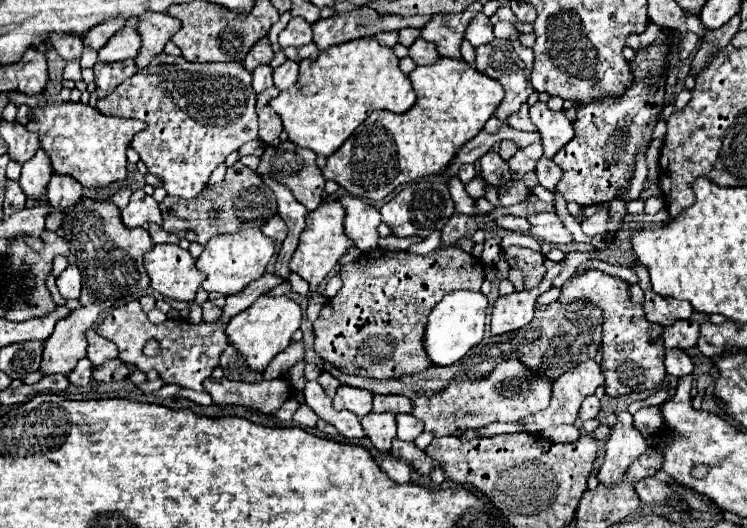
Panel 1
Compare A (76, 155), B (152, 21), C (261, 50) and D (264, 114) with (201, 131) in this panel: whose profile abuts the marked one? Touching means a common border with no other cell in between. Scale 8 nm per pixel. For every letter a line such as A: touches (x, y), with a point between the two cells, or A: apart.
A: touches (125, 118)
B: touches (150, 61)
C: touches (245, 68)
D: touches (257, 116)

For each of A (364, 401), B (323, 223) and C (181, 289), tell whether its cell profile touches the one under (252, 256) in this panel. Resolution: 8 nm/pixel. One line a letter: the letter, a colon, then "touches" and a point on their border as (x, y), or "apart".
A: apart
B: apart
C: touches (200, 272)

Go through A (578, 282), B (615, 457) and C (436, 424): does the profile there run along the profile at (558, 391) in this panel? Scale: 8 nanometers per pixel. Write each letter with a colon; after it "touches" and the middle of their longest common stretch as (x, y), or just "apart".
A: touches (602, 374)
B: apart
C: touches (544, 407)

